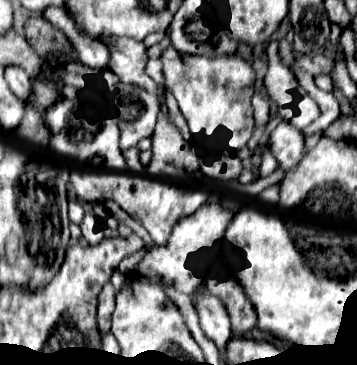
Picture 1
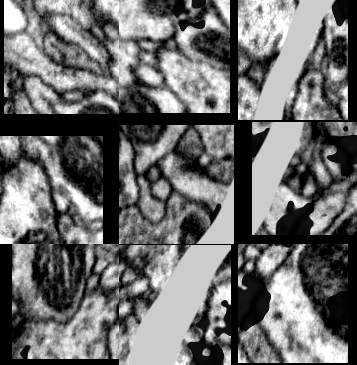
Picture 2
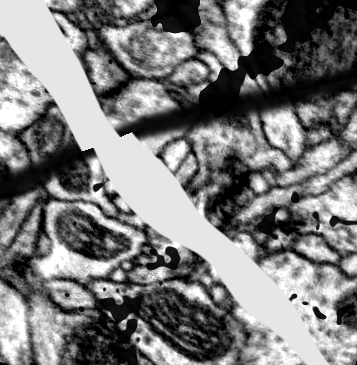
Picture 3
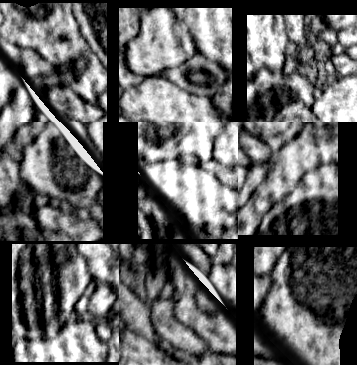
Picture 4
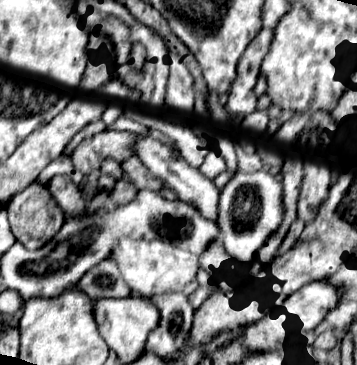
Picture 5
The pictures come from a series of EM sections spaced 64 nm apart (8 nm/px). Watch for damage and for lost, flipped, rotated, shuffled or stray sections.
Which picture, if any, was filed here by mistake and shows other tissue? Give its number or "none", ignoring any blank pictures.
none

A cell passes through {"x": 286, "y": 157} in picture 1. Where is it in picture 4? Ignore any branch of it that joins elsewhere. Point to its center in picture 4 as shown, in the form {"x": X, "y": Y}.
{"x": 257, "y": 150}

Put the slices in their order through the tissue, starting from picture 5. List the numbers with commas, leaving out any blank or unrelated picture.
5, 4, 3, 2, 1

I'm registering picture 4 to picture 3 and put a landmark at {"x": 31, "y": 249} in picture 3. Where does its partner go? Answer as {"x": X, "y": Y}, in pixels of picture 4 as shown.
{"x": 30, "y": 121}

